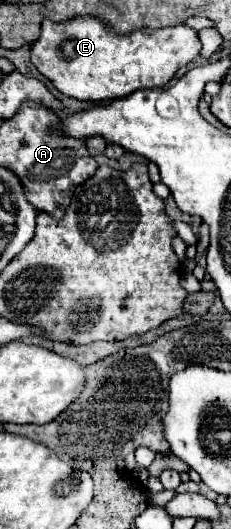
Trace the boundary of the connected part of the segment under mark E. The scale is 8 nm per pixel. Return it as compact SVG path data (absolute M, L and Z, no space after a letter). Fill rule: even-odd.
M74 18L72 22L42 22L42 34L32 44L32 64L46 76L62 94L76 100L116 100L140 88L166 86L178 68L186 66L200 54L196 30L186 24L160 28L154 32L138 30L122 36L110 30L98 18Z

